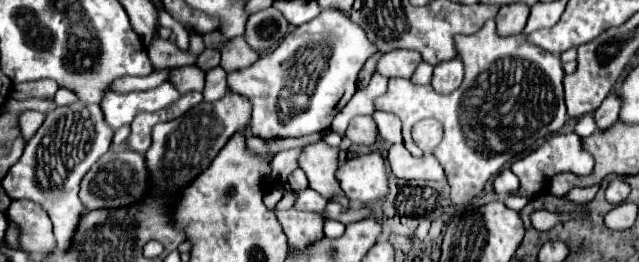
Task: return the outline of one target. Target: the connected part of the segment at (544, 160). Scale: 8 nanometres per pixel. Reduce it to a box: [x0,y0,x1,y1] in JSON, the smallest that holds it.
[511,133,595,196]

